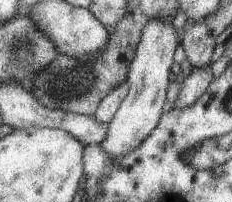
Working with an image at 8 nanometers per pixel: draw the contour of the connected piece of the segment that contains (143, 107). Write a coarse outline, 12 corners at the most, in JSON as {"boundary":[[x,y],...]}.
{"boundary":[[150,19],[126,74],[127,93],[99,144],[112,159],[163,115],[177,47],[171,21]]}

